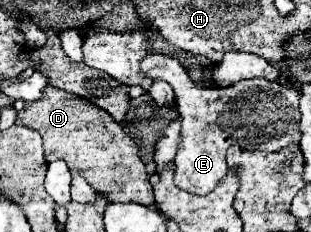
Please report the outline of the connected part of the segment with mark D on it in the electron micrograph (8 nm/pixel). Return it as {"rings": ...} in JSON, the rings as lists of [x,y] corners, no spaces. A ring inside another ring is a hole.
{"rings":[[[49,85],[47,93],[39,101],[27,103],[25,109],[19,111],[17,125],[39,131],[47,161],[67,161],[71,173],[81,173],[93,189],[107,193],[109,201],[155,207],[153,185],[145,163],[141,161],[137,141],[129,137],[107,111],[99,109],[91,101]]]}

